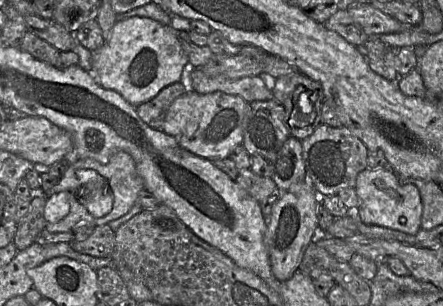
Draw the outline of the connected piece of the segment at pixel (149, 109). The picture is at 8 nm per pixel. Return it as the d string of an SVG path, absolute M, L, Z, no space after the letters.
M176 82L163 88L151 100L134 107L137 115L145 124L161 131L170 105L185 93L183 85Z

